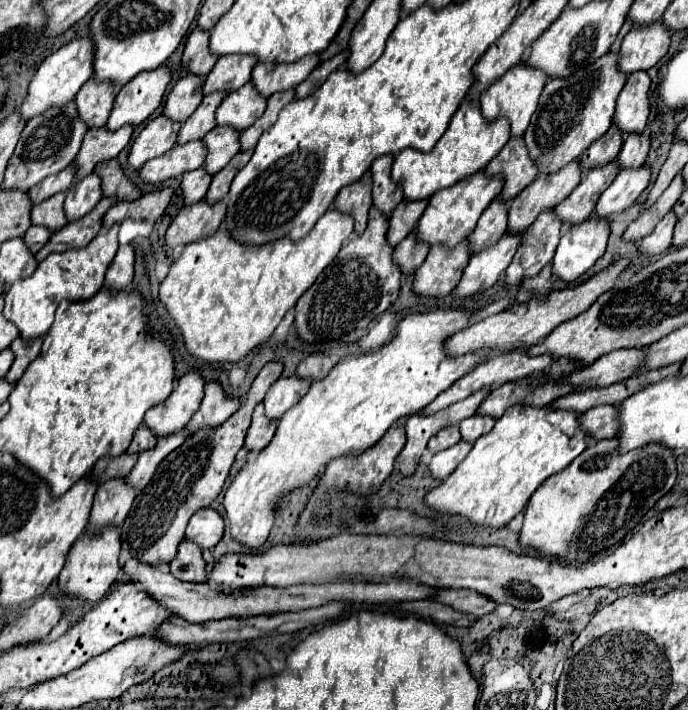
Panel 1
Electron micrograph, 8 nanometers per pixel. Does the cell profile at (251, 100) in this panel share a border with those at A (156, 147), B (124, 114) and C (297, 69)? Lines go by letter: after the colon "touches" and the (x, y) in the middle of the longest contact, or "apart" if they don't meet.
A: apart
B: apart
C: touches (257, 91)

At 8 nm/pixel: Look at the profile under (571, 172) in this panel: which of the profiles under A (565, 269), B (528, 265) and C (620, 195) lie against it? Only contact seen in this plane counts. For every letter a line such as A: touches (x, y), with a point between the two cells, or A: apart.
A: apart
B: touches (534, 220)
C: apart

